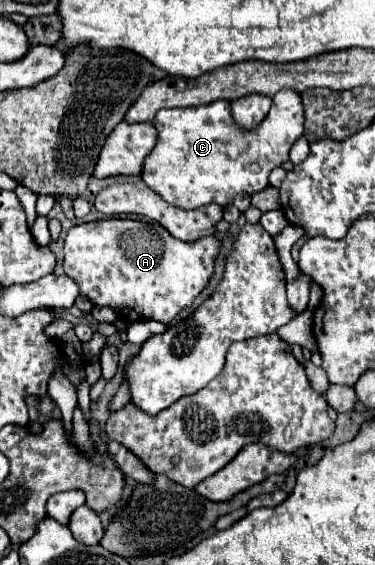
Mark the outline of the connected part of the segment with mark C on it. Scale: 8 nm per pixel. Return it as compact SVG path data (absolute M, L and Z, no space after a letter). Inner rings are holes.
M281 89L273 97L273 107L261 127L253 131L241 131L233 125L231 119L231 103L217 101L205 107L181 107L181 109L165 109L159 111L153 119L153 125L159 131L159 139L151 155L145 159L143 181L157 191L165 201L181 207L181 209L197 209L201 205L217 203L227 207L237 193L247 191L249 195L265 189L269 185L269 173L273 167L281 167L289 159L291 145L303 135L303 105L301 97L293 89Z

